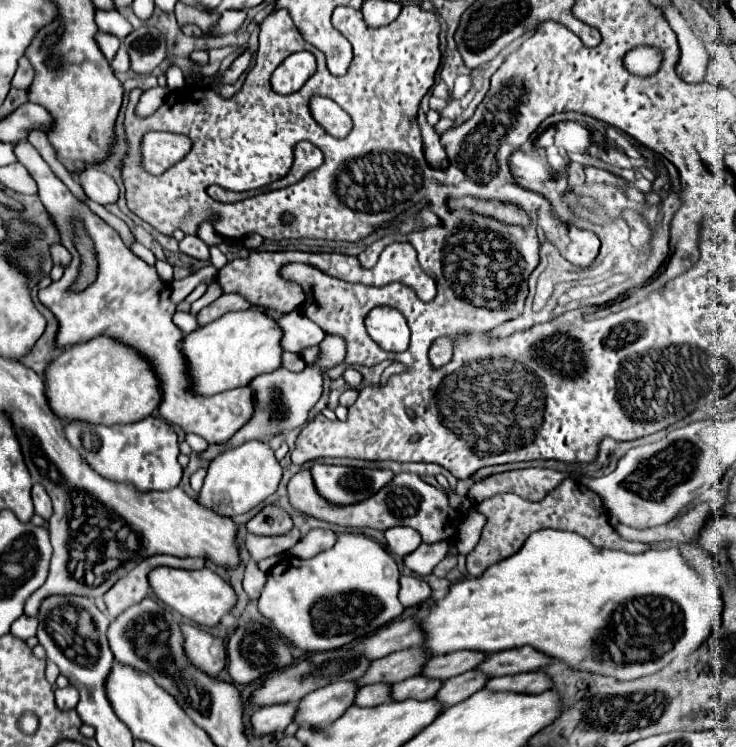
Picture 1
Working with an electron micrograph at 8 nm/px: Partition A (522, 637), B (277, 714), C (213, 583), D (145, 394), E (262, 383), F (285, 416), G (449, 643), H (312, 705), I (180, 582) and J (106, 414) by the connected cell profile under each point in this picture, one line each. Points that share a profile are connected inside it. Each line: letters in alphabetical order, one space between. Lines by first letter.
A G
B
C I
D J
E F
H

